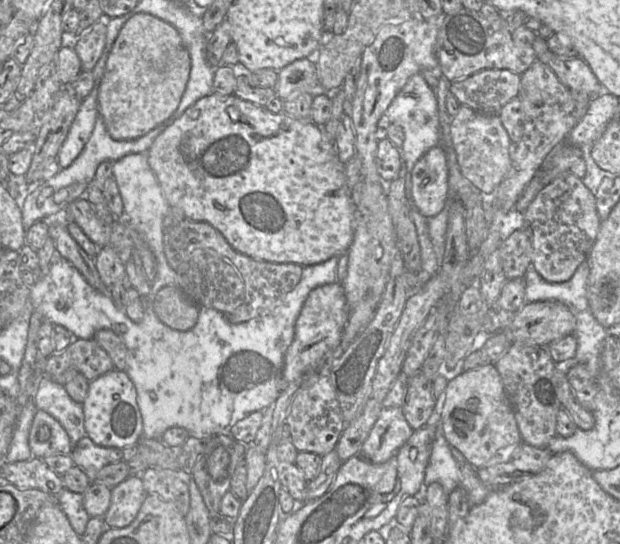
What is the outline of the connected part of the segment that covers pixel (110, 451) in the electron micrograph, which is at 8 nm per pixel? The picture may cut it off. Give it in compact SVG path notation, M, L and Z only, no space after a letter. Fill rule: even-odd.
M87 435L72 448L70 456L74 465L87 475L94 476L103 466L122 460L122 449L96 445Z

